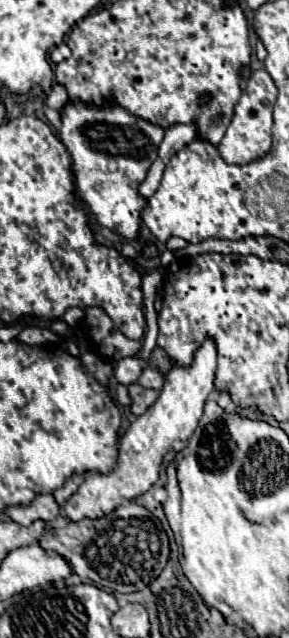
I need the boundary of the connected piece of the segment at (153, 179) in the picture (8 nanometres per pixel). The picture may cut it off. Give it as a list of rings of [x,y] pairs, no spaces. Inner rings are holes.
[[[158,155],[158,159],[156,159],[152,167],[150,167],[144,183],[139,187],[138,191],[140,195],[148,199],[156,192],[167,164],[168,163],[164,163],[164,161],[160,159],[160,155]]]

